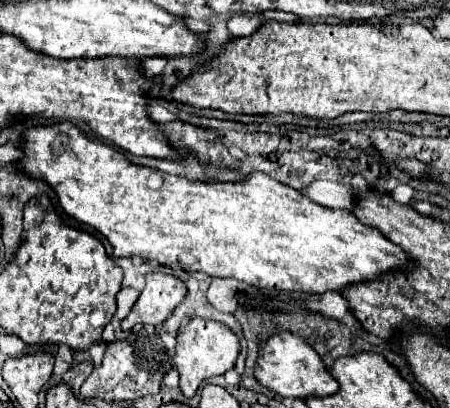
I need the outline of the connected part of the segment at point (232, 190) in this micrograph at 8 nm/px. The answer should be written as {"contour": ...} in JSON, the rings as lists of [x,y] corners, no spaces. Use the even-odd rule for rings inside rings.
{"contour":[[[71,121],[29,127],[23,131],[21,151],[23,157],[17,161],[21,173],[49,183],[63,211],[75,221],[103,233],[113,245],[115,257],[141,257],[145,261],[157,261],[159,265],[201,271],[209,277],[235,277],[259,289],[305,293],[341,291],[349,283],[375,279],[397,267],[411,267],[409,255],[401,251],[401,247],[385,239],[381,231],[363,225],[353,213],[317,205],[293,187],[277,183],[277,179],[259,171],[253,171],[249,179],[241,179],[241,183],[201,183],[169,175],[127,161],[125,155],[101,143],[97,137],[83,133]]]}

